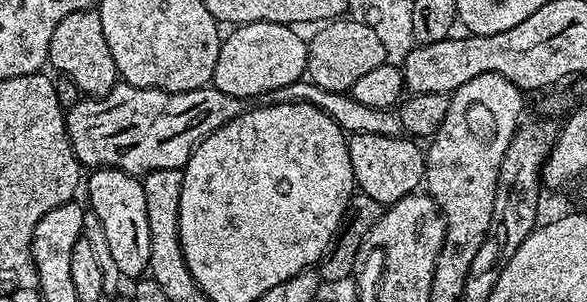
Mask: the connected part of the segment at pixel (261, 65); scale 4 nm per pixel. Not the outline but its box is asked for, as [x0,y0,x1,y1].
[212,22,307,98]

